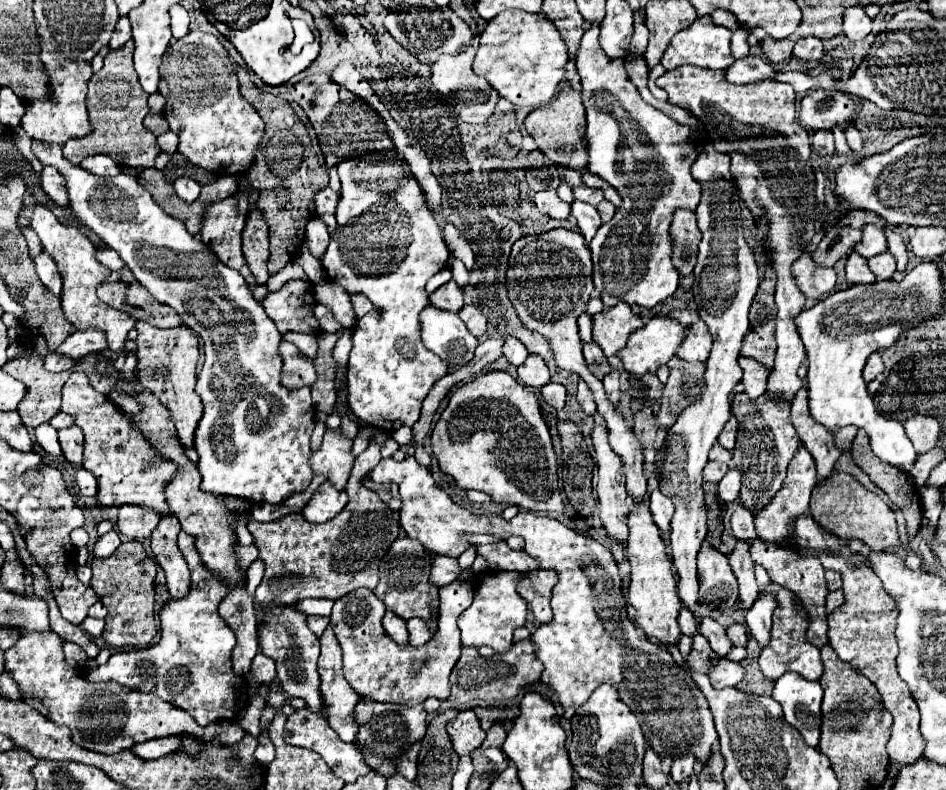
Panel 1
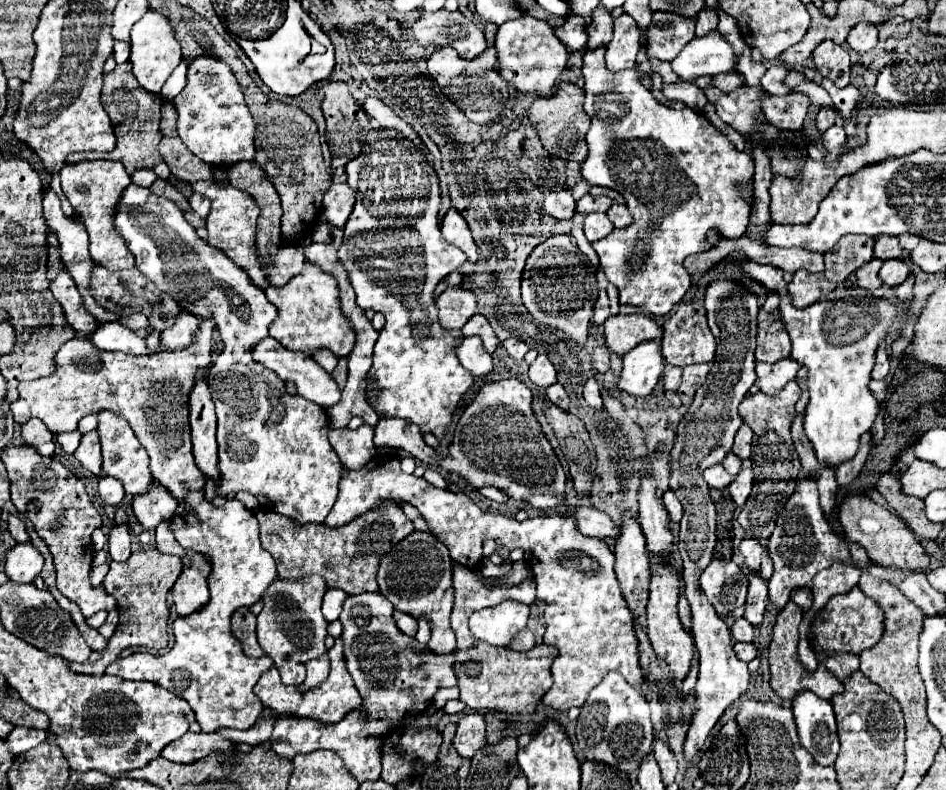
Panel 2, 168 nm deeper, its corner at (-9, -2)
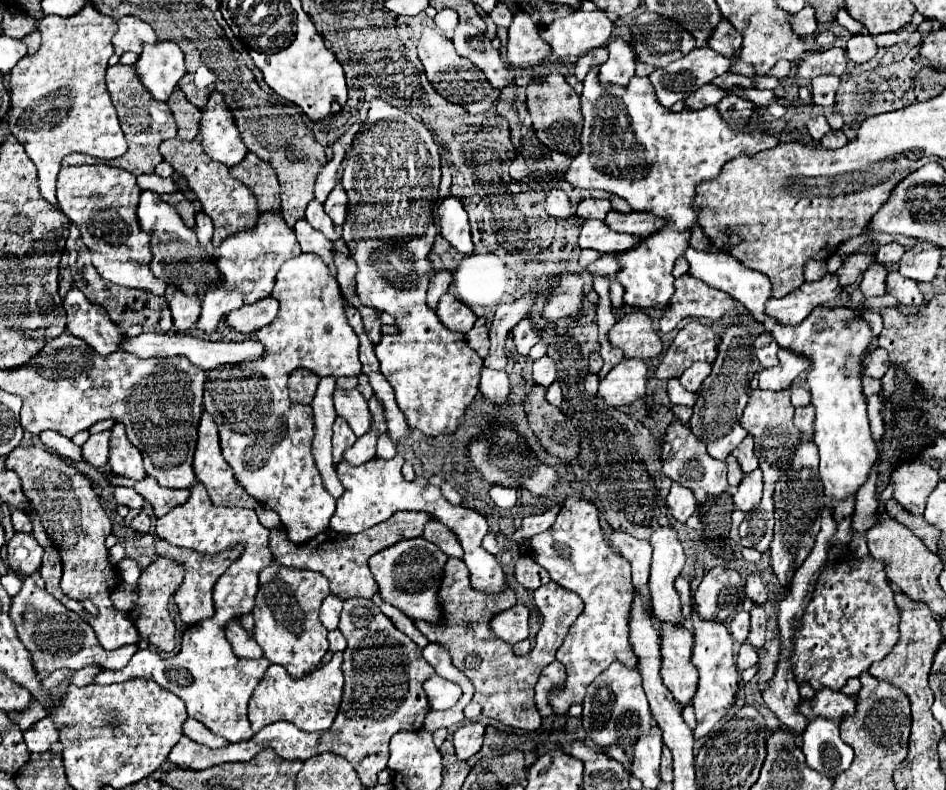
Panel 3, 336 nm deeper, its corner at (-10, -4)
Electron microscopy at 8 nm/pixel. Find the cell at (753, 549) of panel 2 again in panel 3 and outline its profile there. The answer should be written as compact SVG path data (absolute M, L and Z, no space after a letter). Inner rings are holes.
M752 573L748 579L746 579L746 597L750 597L754 603L764 603L766 601L766 587L764 587L764 581L758 573Z

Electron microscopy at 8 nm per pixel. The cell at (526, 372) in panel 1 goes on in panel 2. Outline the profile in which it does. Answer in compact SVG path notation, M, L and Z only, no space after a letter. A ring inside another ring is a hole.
M539 355L531 367L529 367L529 379L537 385L537 387L549 387L557 381L557 371L551 365L551 361L547 359L547 355Z

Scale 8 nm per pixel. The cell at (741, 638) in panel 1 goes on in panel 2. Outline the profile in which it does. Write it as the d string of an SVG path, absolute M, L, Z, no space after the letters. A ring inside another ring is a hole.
M739 617L739 619L735 619L735 623L731 627L731 635L733 635L735 641L753 641L755 639L755 629L749 621Z

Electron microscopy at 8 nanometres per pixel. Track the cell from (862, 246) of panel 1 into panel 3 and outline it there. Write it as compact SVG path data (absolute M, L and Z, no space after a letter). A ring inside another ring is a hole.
M896 241L888 243L888 245L882 245L878 249L878 253L876 253L876 261L882 263L882 265L894 265L894 263L898 263L902 259L904 251L906 249L900 243L896 243Z

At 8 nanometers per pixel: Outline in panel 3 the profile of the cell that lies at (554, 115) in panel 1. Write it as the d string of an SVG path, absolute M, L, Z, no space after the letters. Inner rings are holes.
M548 73L532 81L526 89L526 105L528 113L532 115L532 129L536 131L536 137L548 147L558 153L566 153L576 157L582 149L580 145L580 133L582 133L582 111L580 111L580 97L578 93L566 83L564 75L560 73Z

